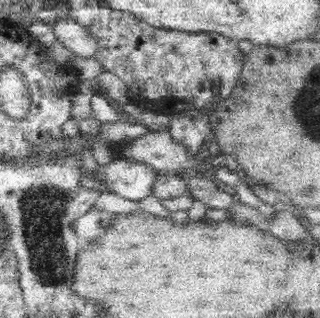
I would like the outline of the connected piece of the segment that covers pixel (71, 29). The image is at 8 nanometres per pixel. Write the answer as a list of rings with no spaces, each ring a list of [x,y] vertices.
[[[60,19],[52,26],[54,36],[66,48],[72,50],[76,56],[81,58],[94,57],[94,54],[102,48],[100,39],[84,25],[74,20]]]

